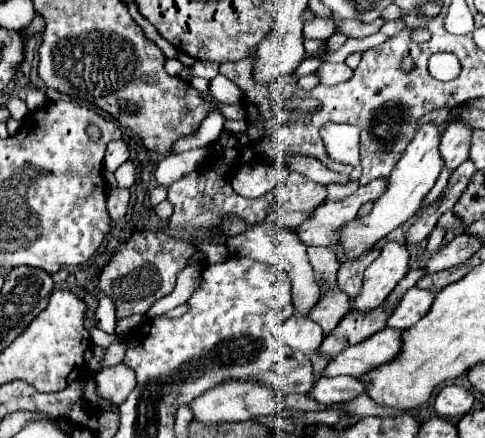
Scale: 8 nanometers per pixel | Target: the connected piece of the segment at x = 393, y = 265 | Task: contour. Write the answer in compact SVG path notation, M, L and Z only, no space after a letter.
M396 241L386 243L380 257L364 271L364 285L360 295L354 299L354 309L360 313L376 309L408 273L408 261L410 253L406 245Z

